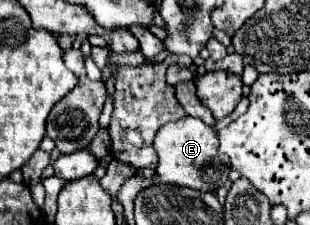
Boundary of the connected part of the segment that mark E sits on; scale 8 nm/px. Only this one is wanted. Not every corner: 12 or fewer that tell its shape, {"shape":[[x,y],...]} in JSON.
{"shape":[[184,116],[154,138],[160,182],[216,192],[230,158]]}

